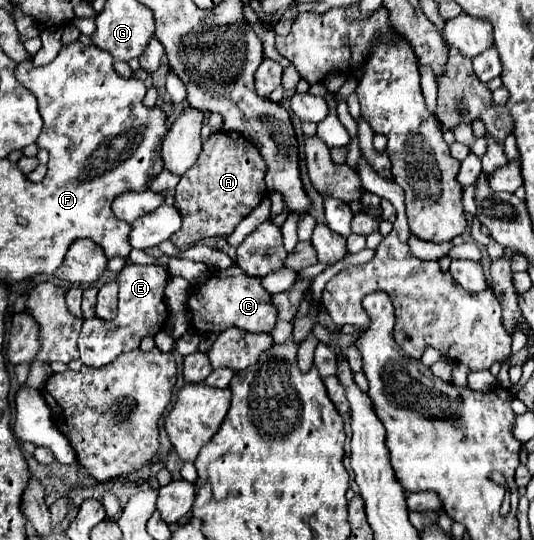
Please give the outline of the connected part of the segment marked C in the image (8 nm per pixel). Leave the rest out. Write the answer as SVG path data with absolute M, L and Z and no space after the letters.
M231 265L229 269L215 269L209 275L209 283L201 291L191 291L187 299L187 309L193 319L193 329L201 333L221 333L229 327L239 327L251 333L269 333L277 323L277 307L271 303L271 295L261 285L261 277L249 277L241 267Z

